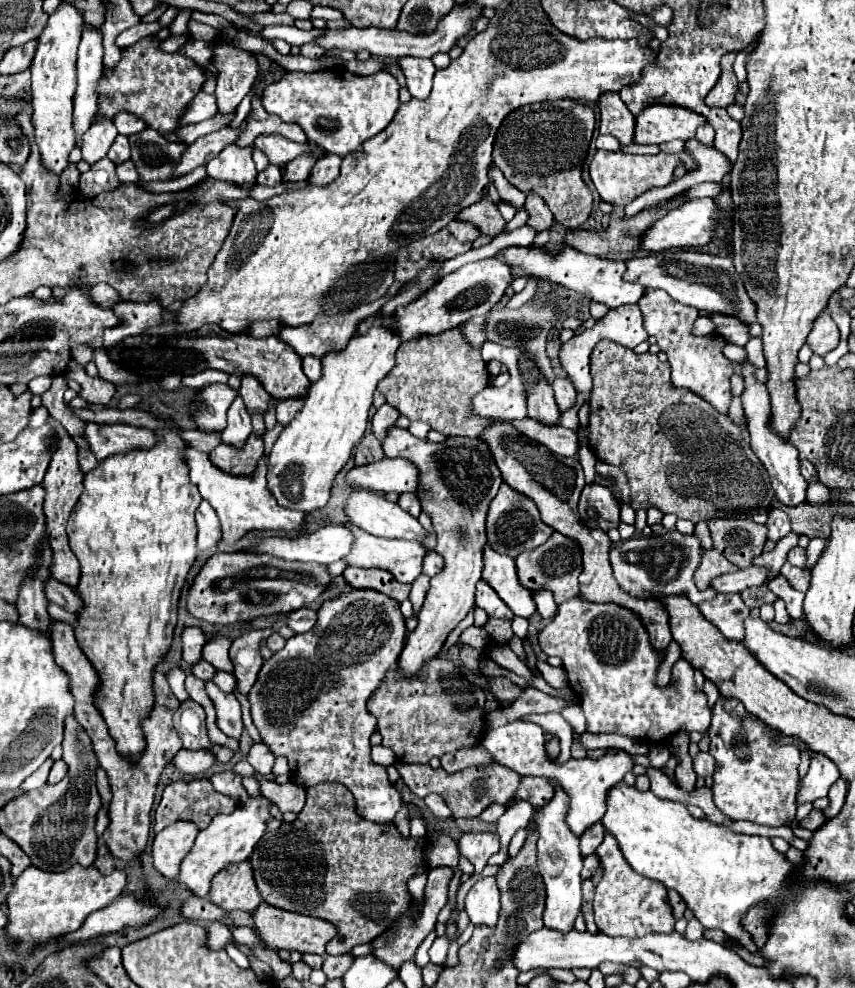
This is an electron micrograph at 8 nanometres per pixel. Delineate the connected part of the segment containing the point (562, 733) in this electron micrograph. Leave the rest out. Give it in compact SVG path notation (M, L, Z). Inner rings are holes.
M560 713L533 714L522 717L521 719L536 723L544 730L557 735L560 741L560 754L555 759L557 764L563 764L571 758L573 731Z

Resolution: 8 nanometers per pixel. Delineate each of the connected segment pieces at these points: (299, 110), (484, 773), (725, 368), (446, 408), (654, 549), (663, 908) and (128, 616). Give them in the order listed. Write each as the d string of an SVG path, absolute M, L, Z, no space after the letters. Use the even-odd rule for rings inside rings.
M336 66L314 74L286 72L274 86L266 86L262 104L266 112L280 116L284 122L298 124L308 142L314 142L324 152L346 156L390 124L400 106L398 90L400 84L386 70L372 76L356 76L342 66Z
M396 762L394 766L400 772L406 786L418 798L424 798L426 794L438 792L446 800L454 818L474 818L474 816L480 816L482 810L488 808L490 804L510 802L510 798L514 796L514 790L518 788L520 778L522 778L518 772L514 772L506 766L500 766L500 764L472 766L472 768L466 768L458 774L446 774L442 768L434 770L430 764L402 764L402 762Z
M646 288L646 298L642 298L638 306L644 314L648 334L656 338L656 344L668 356L668 364L672 366L674 386L680 386L698 394L708 404L712 404L720 414L728 416L730 398L732 398L730 376L734 368L732 368L732 362L722 354L726 340L722 336L692 336L690 328L698 318L698 310L672 300L664 290Z
M454 328L436 336L420 338L418 342L402 342L396 352L396 366L384 376L384 380L380 380L378 390L386 396L386 402L390 406L398 408L400 414L410 420L428 422L432 430L438 430L446 436L478 438L480 432L490 422L482 422L480 418L466 418L466 410L470 410L470 398L480 390L484 390L488 382L490 382L490 376L488 376L486 364L482 362L480 350L470 350L470 346L466 346L466 340L462 338L462 332Z
M668 530L650 538L630 538L610 550L614 578L628 594L634 594L638 598L654 598L658 594L686 594L694 604L716 596L716 592L710 588L698 590L692 580L692 568L700 566L700 558L700 540L694 534L682 534L678 530Z
M606 834L604 842L596 848L596 856L600 858L600 866L604 870L602 880L596 886L596 894L594 894L594 916L596 916L598 930L608 936L628 938L639 938L652 932L670 934L674 930L676 920L672 916L666 888L662 886L662 882L654 882L652 878L636 874L622 858L622 852L618 850L610 834ZM624 916L640 916L640 918L626 920Z
M156 430L156 434L164 440L158 440L152 450L110 456L102 460L96 470L86 474L84 492L74 506L66 528L70 548L80 560L80 582L76 592L82 598L82 608L78 610L74 634L78 646L100 676L94 706L102 714L118 754L130 762L138 762L146 748L142 720L154 708L154 668L164 660L172 646L180 592L196 560L194 512L202 502L198 488L188 478L186 462L182 462L186 442L182 442L178 430Z

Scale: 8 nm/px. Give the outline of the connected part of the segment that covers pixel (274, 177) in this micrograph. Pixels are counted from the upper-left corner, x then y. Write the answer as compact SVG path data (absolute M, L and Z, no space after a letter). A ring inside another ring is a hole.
M268 166L266 172L258 174L258 184L262 186L276 186L282 182L282 172L276 166Z

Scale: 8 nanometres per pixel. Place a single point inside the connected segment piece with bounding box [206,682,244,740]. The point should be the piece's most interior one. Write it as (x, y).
(228, 716)

